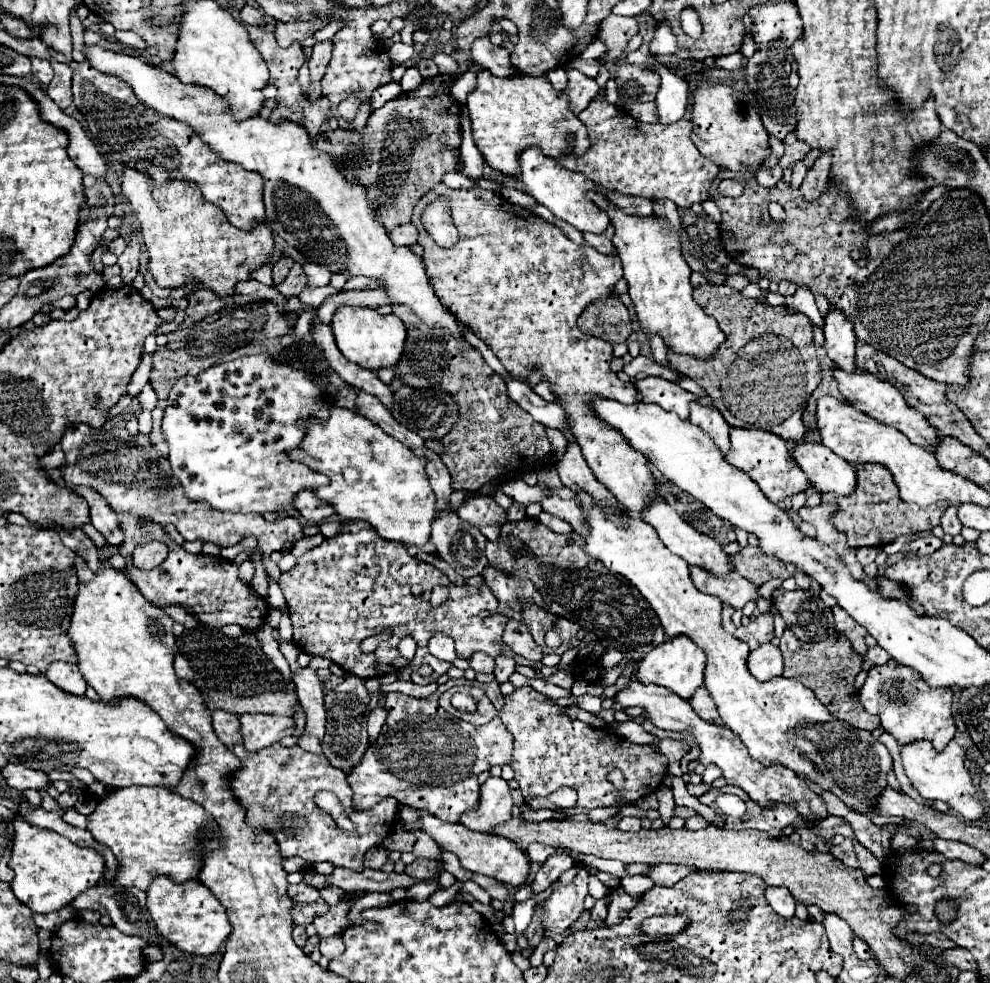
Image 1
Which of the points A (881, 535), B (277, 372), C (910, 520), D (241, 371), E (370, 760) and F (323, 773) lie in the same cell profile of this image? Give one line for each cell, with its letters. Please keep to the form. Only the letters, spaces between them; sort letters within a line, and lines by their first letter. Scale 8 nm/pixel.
A C
B D
E
F

